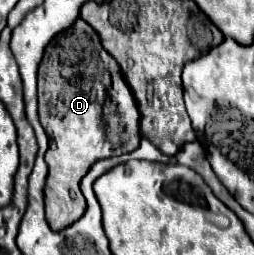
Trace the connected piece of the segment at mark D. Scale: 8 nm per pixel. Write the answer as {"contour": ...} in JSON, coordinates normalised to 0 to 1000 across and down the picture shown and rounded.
{"contour":[[[303,75],[272,122],[232,129],[177,192],[177,224],[154,255],[154,396],[161,412],[185,412],[201,506],[201,569],[177,600],[193,655],[177,725],[177,843],[209,906],[248,906],[335,835],[343,796],[311,741],[311,718],[350,655],[390,624],[516,600],[547,576],[547,427],[461,239],[421,200],[406,200],[390,137],[327,75]]]}

